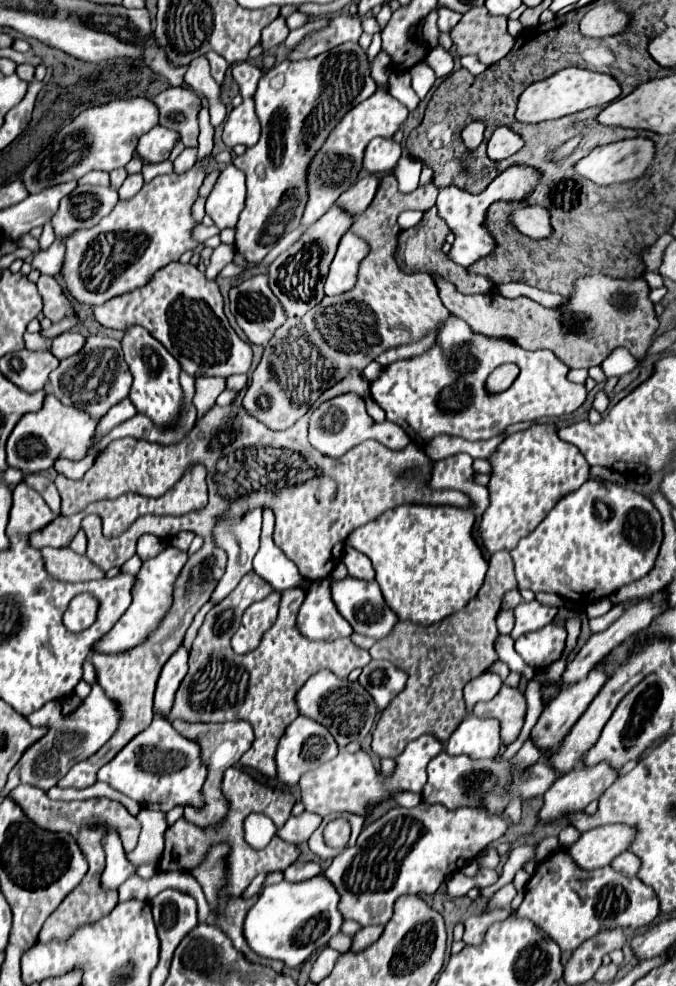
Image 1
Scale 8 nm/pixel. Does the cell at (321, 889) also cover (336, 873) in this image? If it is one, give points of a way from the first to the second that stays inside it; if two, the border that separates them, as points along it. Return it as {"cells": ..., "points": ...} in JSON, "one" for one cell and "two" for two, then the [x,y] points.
{"cells":"two","points":[[323,874],[336,888],[339,895],[338,909],[342,914],[343,920]]}

